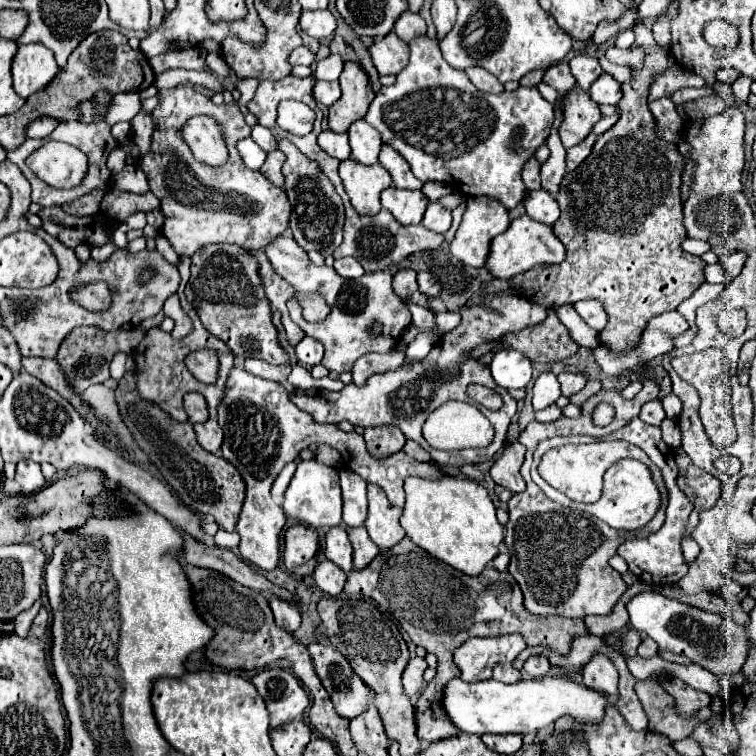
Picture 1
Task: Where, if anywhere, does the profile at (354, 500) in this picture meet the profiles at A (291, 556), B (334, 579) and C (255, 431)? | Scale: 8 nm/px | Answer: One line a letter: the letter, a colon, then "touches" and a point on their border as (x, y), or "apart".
A: apart
B: apart
C: touches (355, 473)

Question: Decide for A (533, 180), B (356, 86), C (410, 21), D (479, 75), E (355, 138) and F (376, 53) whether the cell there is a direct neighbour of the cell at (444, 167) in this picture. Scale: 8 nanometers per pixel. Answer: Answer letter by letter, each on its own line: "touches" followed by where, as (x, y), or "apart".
A: touches (521, 173)
B: touches (368, 106)
C: touches (416, 37)
D: touches (478, 88)
E: touches (374, 129)
F: touches (408, 60)

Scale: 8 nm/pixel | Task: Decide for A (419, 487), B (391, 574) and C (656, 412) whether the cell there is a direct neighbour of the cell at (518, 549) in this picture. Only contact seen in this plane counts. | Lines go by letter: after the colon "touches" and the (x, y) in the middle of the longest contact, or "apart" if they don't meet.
A: touches (503, 536)
B: touches (532, 612)
C: touches (644, 404)

